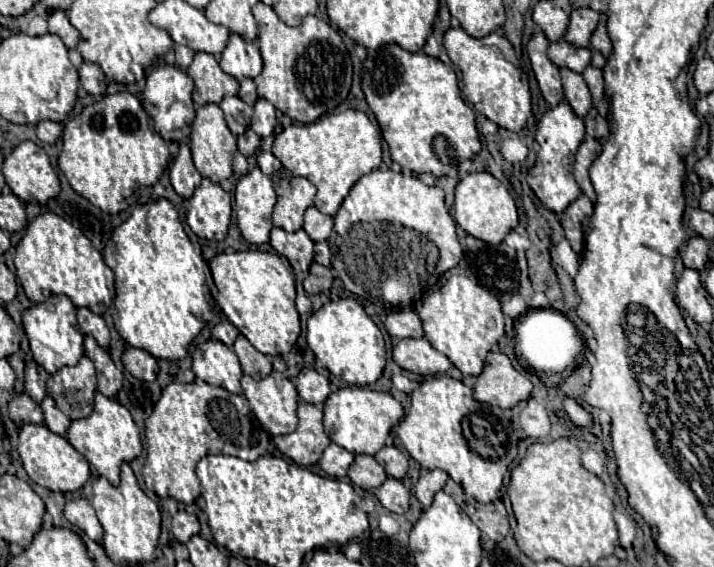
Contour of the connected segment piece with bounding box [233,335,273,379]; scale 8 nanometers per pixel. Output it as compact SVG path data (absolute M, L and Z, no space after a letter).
M243 335L237 337L233 349L235 349L235 353L237 353L239 361L241 361L243 373L247 373L247 375L251 375L255 379L263 379L273 371L273 365L269 361L269 357L259 353Z

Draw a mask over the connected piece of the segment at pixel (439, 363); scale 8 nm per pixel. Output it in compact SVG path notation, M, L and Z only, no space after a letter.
M401 339L395 347L393 347L393 361L411 373L417 375L437 375L437 373L445 373L451 367L451 361L435 351L431 347L431 343L427 339Z

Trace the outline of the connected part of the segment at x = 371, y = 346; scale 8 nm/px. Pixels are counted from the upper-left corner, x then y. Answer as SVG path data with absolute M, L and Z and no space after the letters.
M355 299L331 301L315 311L307 319L307 345L329 373L349 385L371 385L381 377L385 367L383 333Z

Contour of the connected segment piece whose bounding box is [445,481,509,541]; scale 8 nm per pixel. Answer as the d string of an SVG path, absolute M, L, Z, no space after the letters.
M449 481L445 485L445 491L469 515L469 519L481 529L481 533L485 533L493 541L503 541L505 539L505 535L509 533L509 519L507 519L505 505L501 501L481 505L473 497L463 493L461 485L457 485L453 481Z

